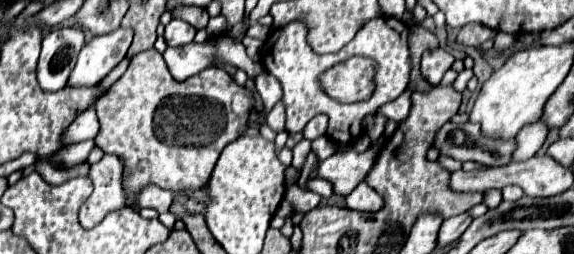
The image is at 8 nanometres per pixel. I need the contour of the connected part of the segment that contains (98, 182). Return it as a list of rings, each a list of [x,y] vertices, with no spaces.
[[[105,154],[97,164],[91,166],[89,178],[93,180],[93,194],[79,210],[79,222],[83,228],[95,228],[105,214],[123,208],[127,194],[123,190],[123,166],[113,154]]]

